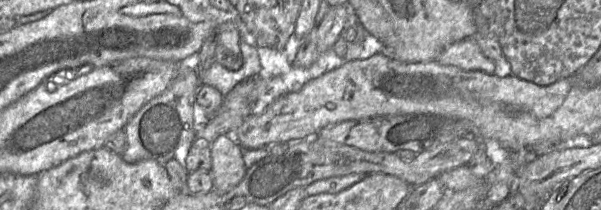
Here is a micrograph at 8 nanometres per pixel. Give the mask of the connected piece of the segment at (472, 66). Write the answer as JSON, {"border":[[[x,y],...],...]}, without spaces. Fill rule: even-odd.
{"border":[[[473,37],[449,45],[436,60],[442,65],[452,65],[468,71],[494,74],[495,70],[495,62],[484,56]]]}

